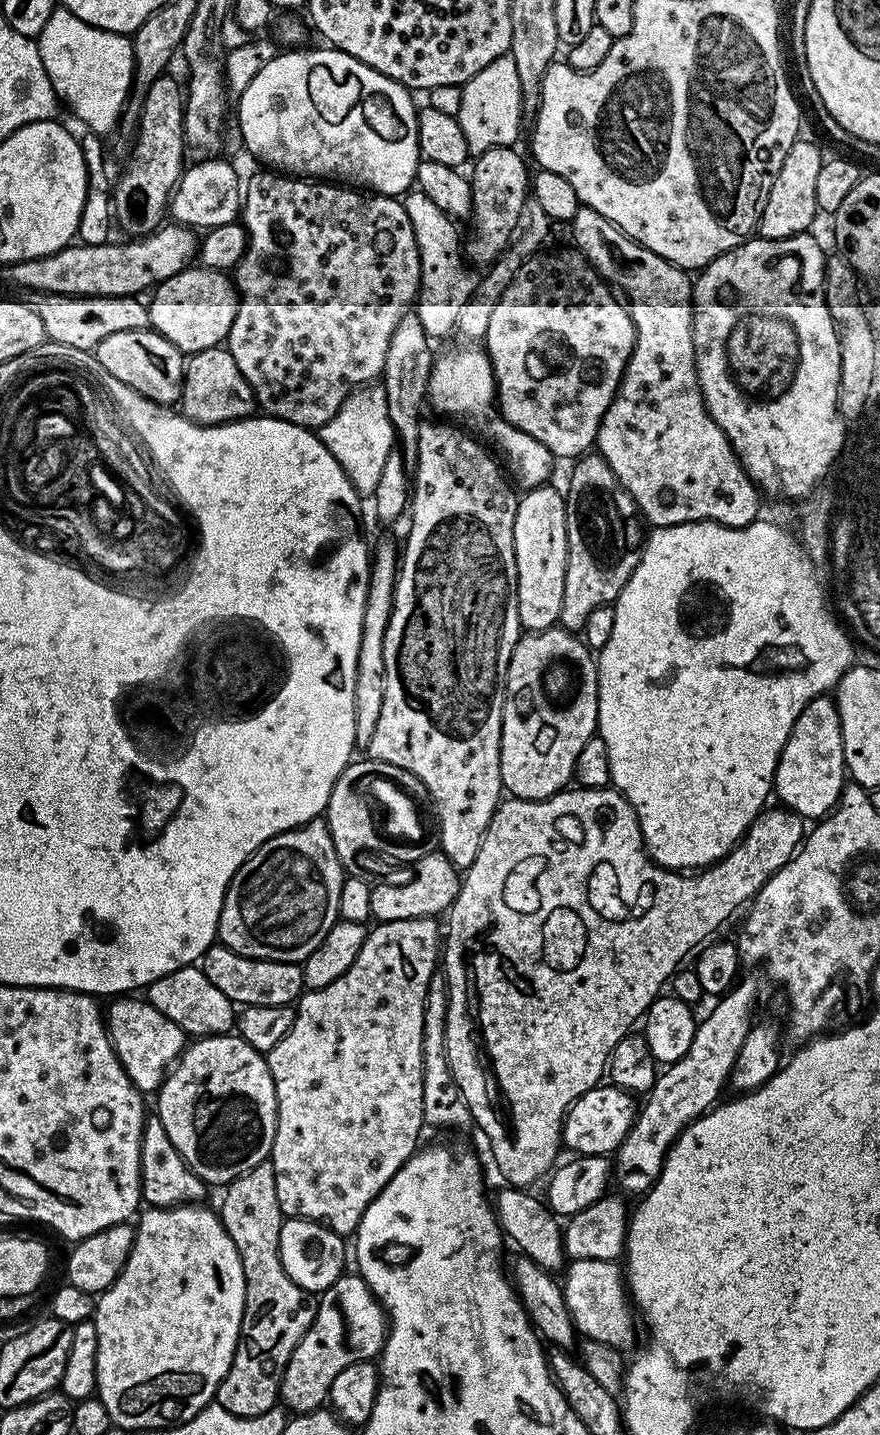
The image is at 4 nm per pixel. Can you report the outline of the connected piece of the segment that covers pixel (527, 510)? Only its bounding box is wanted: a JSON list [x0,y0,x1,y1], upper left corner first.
[514,486,566,633]

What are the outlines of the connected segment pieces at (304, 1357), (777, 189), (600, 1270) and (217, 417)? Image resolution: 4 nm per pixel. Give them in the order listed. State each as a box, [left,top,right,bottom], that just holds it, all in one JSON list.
[[280,1274,388,1414],[758,138,825,240],[562,1260,637,1350],[183,346,258,424]]

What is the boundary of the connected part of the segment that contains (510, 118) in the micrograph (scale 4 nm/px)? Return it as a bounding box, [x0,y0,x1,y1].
[458,55,524,154]

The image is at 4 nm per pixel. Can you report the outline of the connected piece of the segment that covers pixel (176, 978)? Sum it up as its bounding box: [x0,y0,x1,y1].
[146,967,238,1037]

